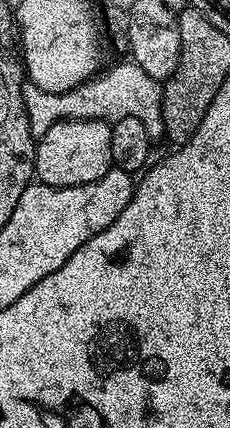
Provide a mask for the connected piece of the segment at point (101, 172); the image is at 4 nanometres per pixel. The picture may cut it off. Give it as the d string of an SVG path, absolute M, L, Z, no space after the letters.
M63 120L36 142L36 171L39 183L55 188L93 184L105 176L113 167L110 138L112 124L106 120Z

